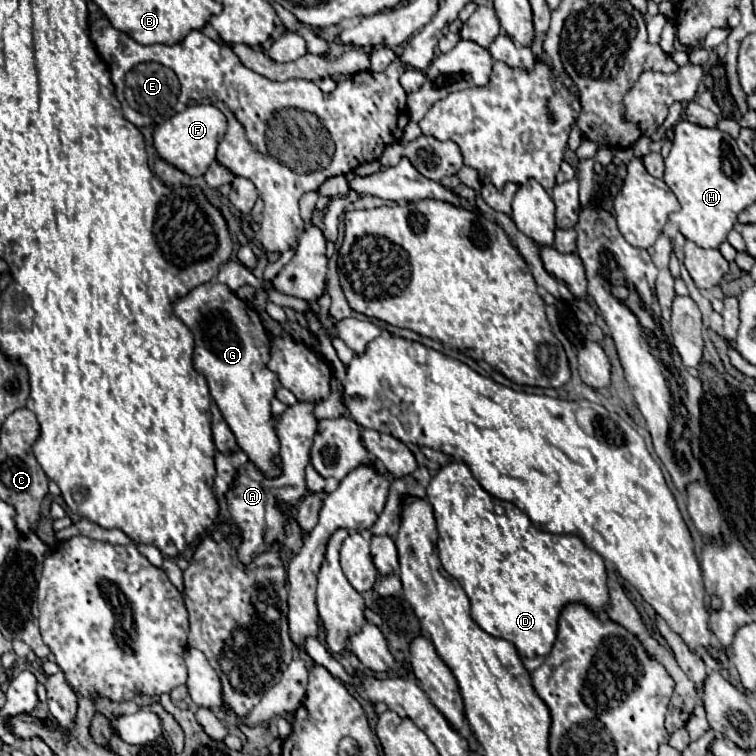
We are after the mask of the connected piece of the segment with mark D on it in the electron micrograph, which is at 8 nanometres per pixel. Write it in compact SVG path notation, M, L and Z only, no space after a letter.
M450 462L430 480L426 498L434 508L438 528L438 550L444 570L454 576L472 604L474 622L488 634L516 644L524 658L546 656L552 650L558 628L558 614L570 602L582 602L594 612L604 612L608 602L604 560L590 550L576 534L550 534L536 528L530 518L512 502L490 496L472 476L464 462Z

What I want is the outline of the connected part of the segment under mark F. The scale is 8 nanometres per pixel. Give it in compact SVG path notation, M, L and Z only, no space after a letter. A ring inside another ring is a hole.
M194 104L168 118L154 132L154 148L160 158L190 176L202 176L216 158L216 146L226 132L226 116L214 104Z

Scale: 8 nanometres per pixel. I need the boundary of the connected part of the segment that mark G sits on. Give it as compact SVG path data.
M208 282L188 292L186 298L180 298L174 304L174 312L196 338L194 368L206 376L210 394L226 424L234 432L240 450L266 478L278 478L282 474L278 456L280 440L276 432L276 418L270 410L270 402L278 388L278 376L266 366L270 338L256 310L228 290L228 286Z

